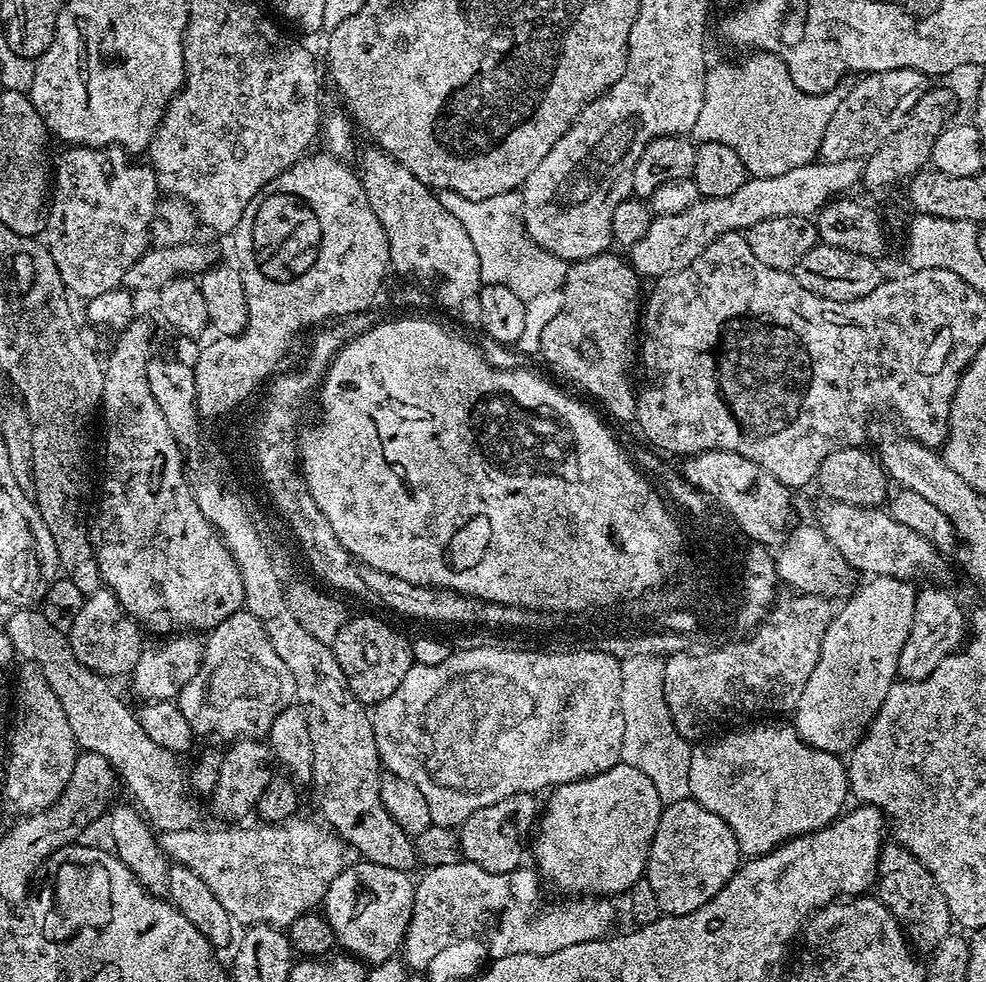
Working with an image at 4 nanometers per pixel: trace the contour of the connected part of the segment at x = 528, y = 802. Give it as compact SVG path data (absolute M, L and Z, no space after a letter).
M531 791L516 792L470 813L458 826L461 857L491 872L512 872L521 867L520 858L526 854L526 845L538 820L538 800L536 804L532 796L535 795Z

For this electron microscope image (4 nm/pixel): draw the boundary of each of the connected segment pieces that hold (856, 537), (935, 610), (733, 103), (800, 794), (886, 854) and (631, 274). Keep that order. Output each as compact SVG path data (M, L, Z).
M829 499L823 503L818 519L819 528L857 573L865 577L890 576L909 582L943 581L940 579L948 572L945 557L933 544L926 542L922 534L916 534L910 530L910 526L902 526L902 522L898 522L891 511L880 506L867 508Z
M924 586L917 591L914 602L914 622L910 626L910 634L902 646L902 654L898 654L896 667L899 679L921 680L926 678L966 639L966 612L960 609L960 604L947 592L944 586Z
M756 52L741 64L724 64L704 77L702 108L690 133L696 142L709 140L730 146L746 166L749 177L770 178L817 159L820 143L837 97L798 90L776 56Z
M791 723L752 724L749 728L740 728L737 732L728 732L725 736L718 737L717 740L707 740L697 743L692 750L692 757L690 758L691 799L697 800L702 806L706 806L706 810L710 810L710 814L718 814L718 818L722 818L722 822L726 822L726 826L730 826L730 830L734 830L734 838L745 857L760 856L776 845L783 844L790 836L799 836L802 832L814 832L817 828L825 828L845 811L846 805L849 803L847 800L850 800L850 789L845 761L835 752L812 748L796 733L795 727Z
M888 842L880 850L876 874L876 899L892 911L913 949L920 954L931 954L938 942L942 942L942 938L946 938L953 931L954 921L950 914L950 906L946 906L946 894L942 894L930 870L922 866L922 862L913 852L906 850L901 844Z
M599 252L597 256L569 263L562 285L562 306L558 314L546 322L539 351L546 363L564 372L566 379L589 392L608 412L614 408L610 403L611 393L619 393L627 385L632 320L640 312L642 302L641 277L624 256L615 256L614 252Z

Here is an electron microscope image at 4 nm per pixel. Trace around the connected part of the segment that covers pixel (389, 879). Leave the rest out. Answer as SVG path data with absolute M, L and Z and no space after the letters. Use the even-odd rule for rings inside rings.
M363 858L357 861L357 864L349 863L325 888L322 915L341 949L373 966L395 957L403 943L412 913L414 880L408 872L378 866Z

